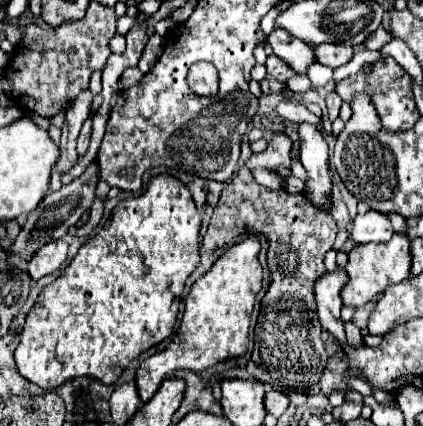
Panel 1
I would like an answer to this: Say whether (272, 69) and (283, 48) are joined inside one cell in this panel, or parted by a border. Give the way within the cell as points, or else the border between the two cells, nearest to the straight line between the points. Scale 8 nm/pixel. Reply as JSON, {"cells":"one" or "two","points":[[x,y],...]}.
{"cells":"two","points":[[273,54],[279,57],[279,59],[285,61],[285,63],[289,65],[289,67],[293,69],[293,71],[296,74]]}

